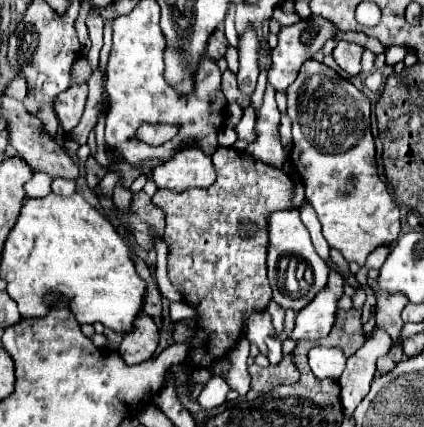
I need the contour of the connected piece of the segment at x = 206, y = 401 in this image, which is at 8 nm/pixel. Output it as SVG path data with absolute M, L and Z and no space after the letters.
M213 376L213 378L209 380L209 384L203 388L201 396L199 396L201 408L203 408L203 410L211 410L211 408L223 404L223 402L225 402L225 396L229 394L229 390L231 390L231 388L227 386L227 382L225 382L221 376Z

